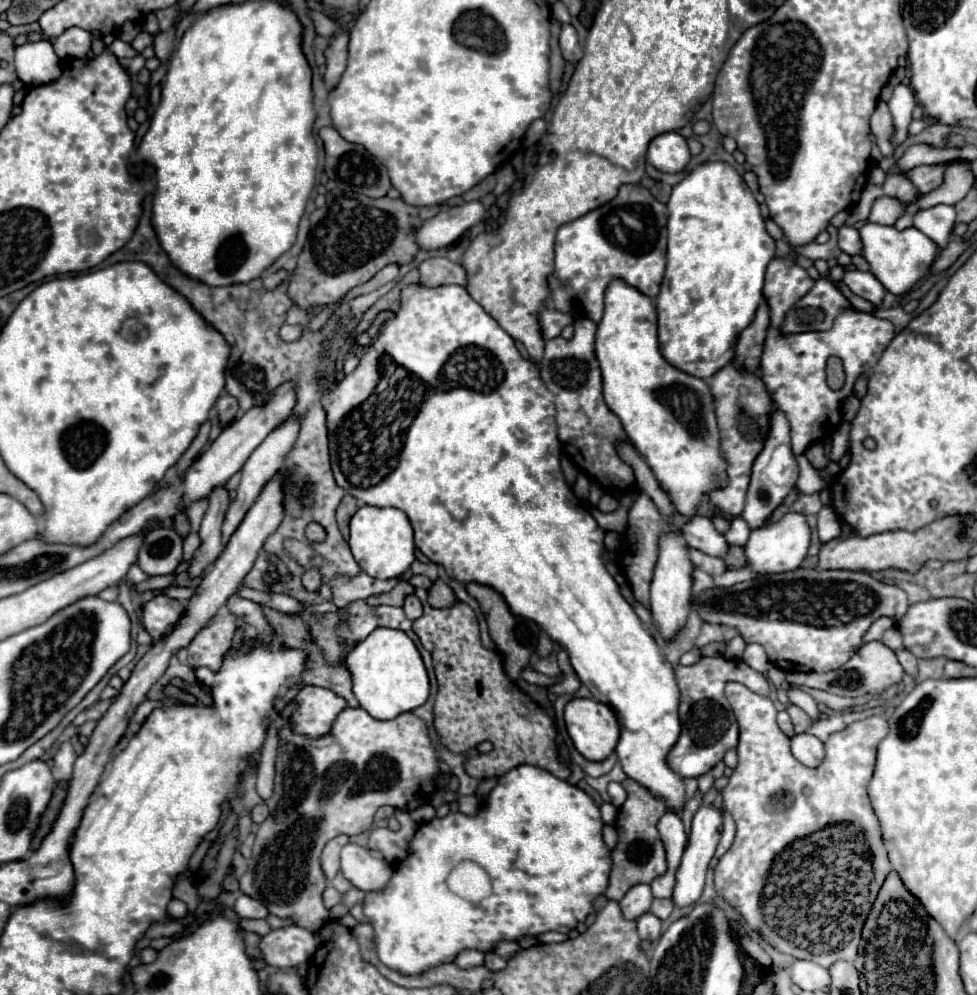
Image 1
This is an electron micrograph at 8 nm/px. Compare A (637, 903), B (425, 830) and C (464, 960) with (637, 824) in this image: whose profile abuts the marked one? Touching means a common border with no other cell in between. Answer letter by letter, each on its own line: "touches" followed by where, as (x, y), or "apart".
A: touches (630, 888)
B: touches (609, 874)
C: apart

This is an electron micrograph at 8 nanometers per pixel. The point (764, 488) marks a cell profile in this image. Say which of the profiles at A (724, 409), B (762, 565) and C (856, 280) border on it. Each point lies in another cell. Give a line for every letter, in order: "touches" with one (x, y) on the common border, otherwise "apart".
A: touches (755, 459)
B: touches (761, 527)
C: apart

